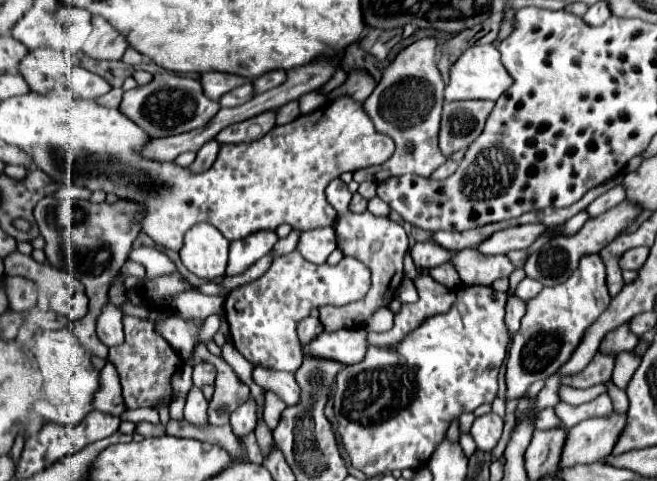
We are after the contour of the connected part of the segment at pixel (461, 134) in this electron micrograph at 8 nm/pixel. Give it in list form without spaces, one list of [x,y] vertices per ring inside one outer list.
[[[466,100],[444,104],[438,146],[444,156],[452,156],[458,150],[466,150],[482,132],[494,100]]]

